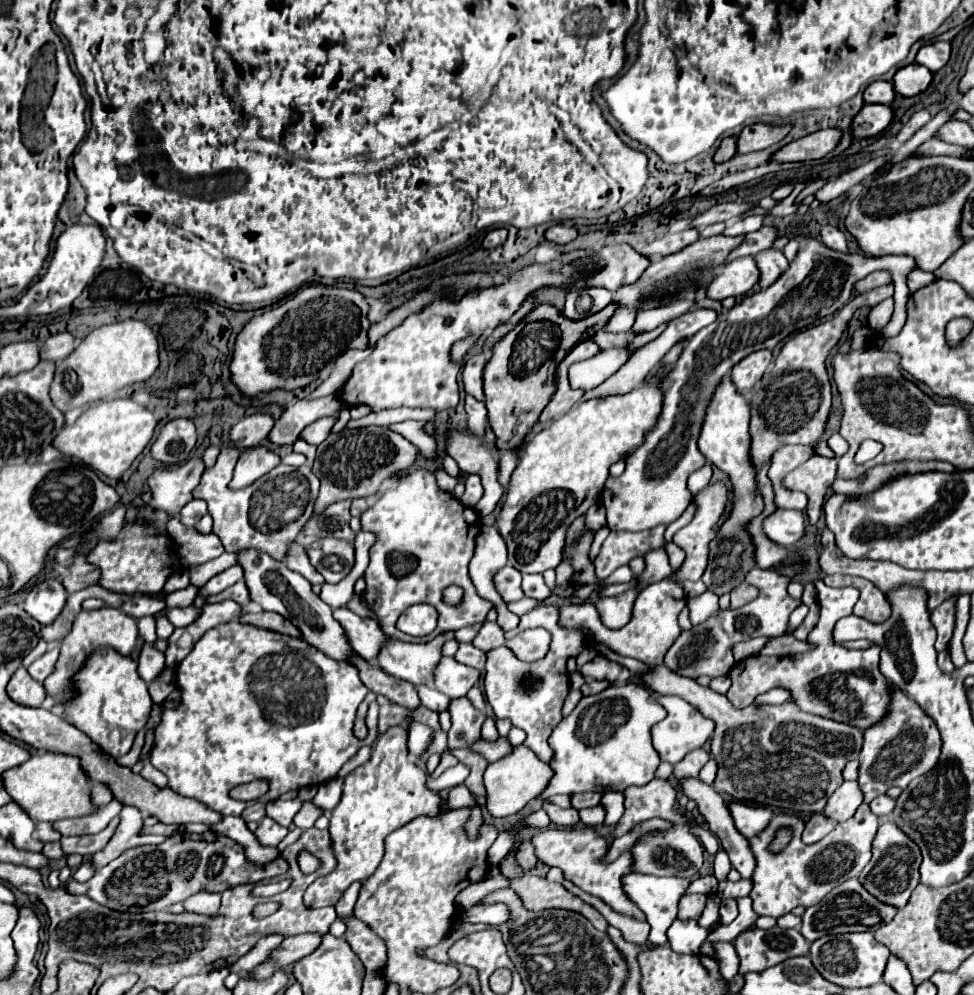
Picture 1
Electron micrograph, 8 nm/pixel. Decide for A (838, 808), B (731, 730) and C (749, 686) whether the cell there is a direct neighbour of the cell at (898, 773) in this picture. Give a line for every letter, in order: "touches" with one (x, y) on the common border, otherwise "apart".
A: touches (860, 789)
B: touches (862, 745)
C: touches (885, 715)

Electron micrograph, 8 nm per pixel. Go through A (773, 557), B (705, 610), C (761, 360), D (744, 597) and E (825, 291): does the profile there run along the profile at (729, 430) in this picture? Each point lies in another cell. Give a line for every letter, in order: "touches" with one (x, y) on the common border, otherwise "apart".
A: touches (756, 481)
B: touches (713, 592)
C: touches (735, 385)
D: touches (736, 586)
E: touches (704, 418)

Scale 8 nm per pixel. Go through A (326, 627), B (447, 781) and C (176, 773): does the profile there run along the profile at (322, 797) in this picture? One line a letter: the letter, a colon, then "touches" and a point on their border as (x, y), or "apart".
A: apart
B: apart
C: touches (327, 780)

